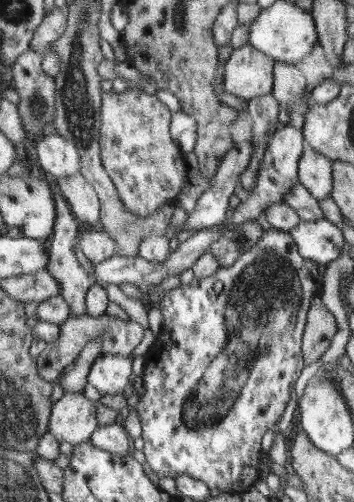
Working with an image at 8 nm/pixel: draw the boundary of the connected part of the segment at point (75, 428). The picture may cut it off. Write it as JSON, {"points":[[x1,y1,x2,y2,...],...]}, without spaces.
{"points":[[65,392,55,402,51,414,51,435,61,444,67,442,73,446,90,441,91,434,97,430,95,404,81,393]]}

